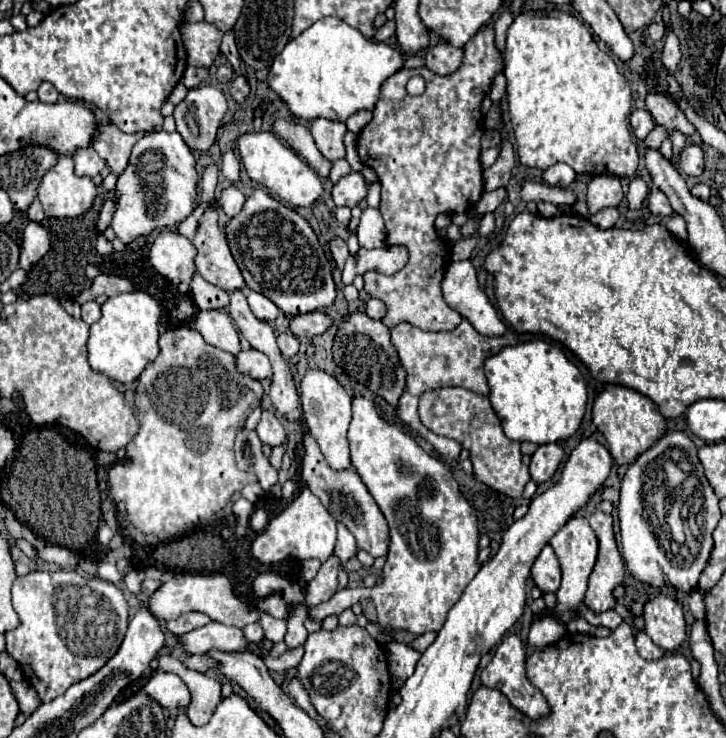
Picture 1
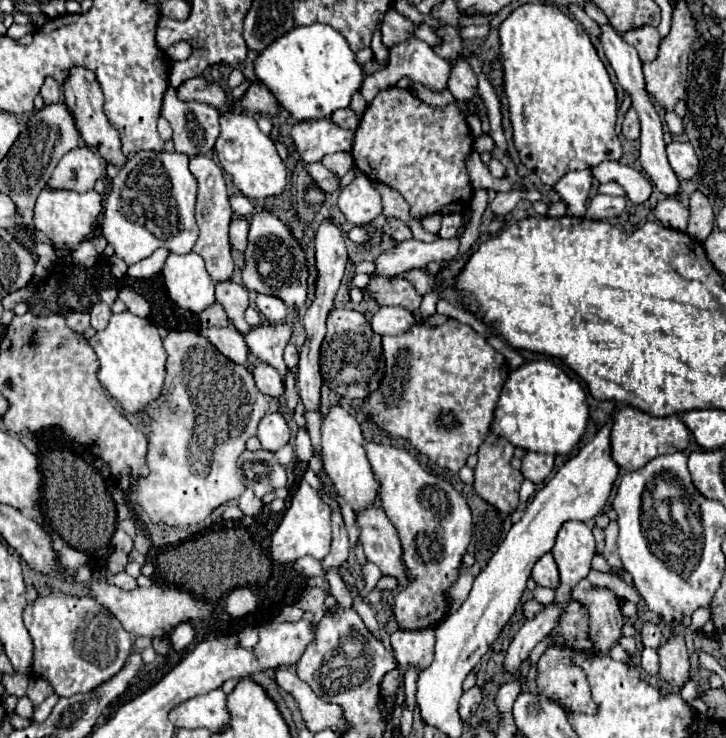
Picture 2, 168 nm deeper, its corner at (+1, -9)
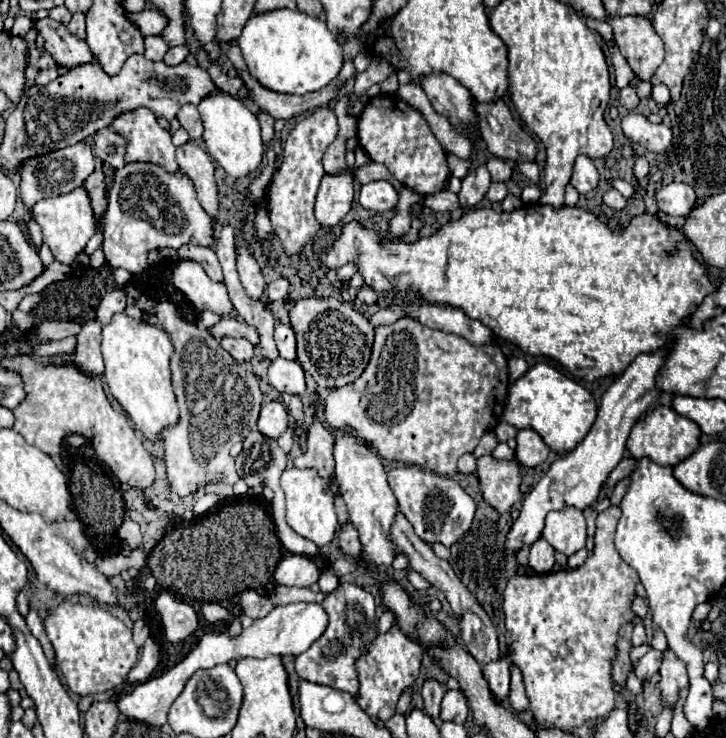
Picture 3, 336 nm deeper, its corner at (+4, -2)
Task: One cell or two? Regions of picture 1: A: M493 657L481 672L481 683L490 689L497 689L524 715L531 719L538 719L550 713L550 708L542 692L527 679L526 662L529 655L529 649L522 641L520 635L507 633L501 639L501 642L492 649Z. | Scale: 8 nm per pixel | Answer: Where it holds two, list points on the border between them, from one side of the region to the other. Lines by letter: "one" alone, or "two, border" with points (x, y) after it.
A: one

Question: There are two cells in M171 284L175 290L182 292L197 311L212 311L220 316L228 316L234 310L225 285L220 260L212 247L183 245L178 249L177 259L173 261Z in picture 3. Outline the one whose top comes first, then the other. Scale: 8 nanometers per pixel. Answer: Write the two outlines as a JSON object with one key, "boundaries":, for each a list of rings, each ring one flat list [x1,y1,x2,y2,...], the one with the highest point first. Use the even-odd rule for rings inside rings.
{"boundaries":[[[183,245,183,248,177,251,177,258,192,259,200,263,212,281,225,283,220,260,212,247]],[[192,259,173,261,171,284,182,292,197,311,228,316,234,310,225,283,212,281,200,263]]]}

